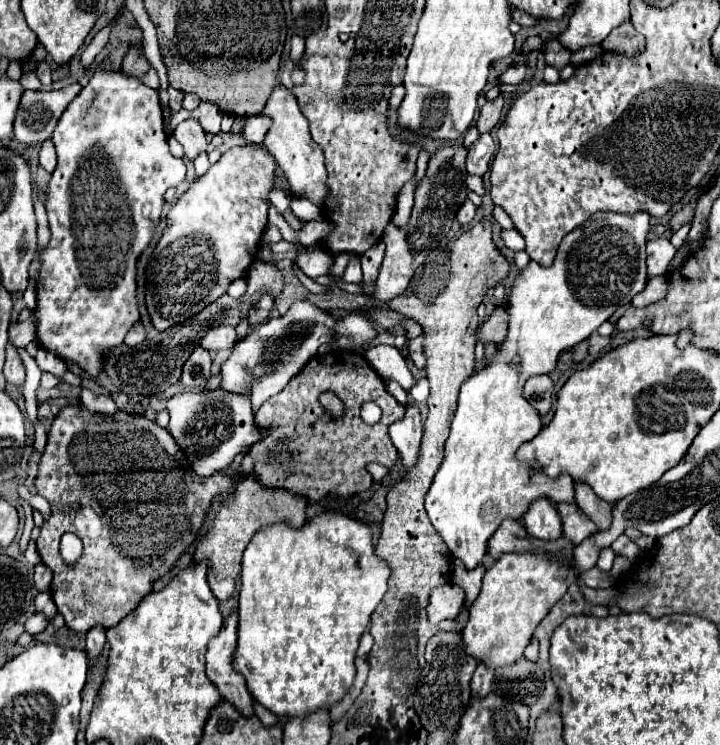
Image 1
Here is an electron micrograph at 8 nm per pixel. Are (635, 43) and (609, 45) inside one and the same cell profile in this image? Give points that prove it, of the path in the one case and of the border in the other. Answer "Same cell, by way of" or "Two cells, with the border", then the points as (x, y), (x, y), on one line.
Same cell, by way of (622, 40)

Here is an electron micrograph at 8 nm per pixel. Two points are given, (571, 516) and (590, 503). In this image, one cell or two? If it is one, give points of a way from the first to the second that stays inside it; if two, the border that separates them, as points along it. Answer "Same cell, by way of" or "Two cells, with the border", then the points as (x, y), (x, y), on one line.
Two cells, with the border (575, 502), (578, 503), (579, 509), (582, 509), (583, 513), (586, 513), (587, 517), (594, 521), (599, 531)

